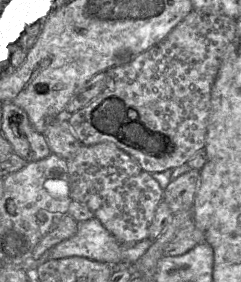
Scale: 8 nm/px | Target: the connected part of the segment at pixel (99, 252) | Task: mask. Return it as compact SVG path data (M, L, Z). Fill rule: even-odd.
M92 218L78 222L78 229L75 235L66 239L56 246L48 249L41 260L60 259L71 256L86 257L91 260L105 262L111 266L133 265L152 244L149 238L138 242L121 242L116 239L97 219Z

